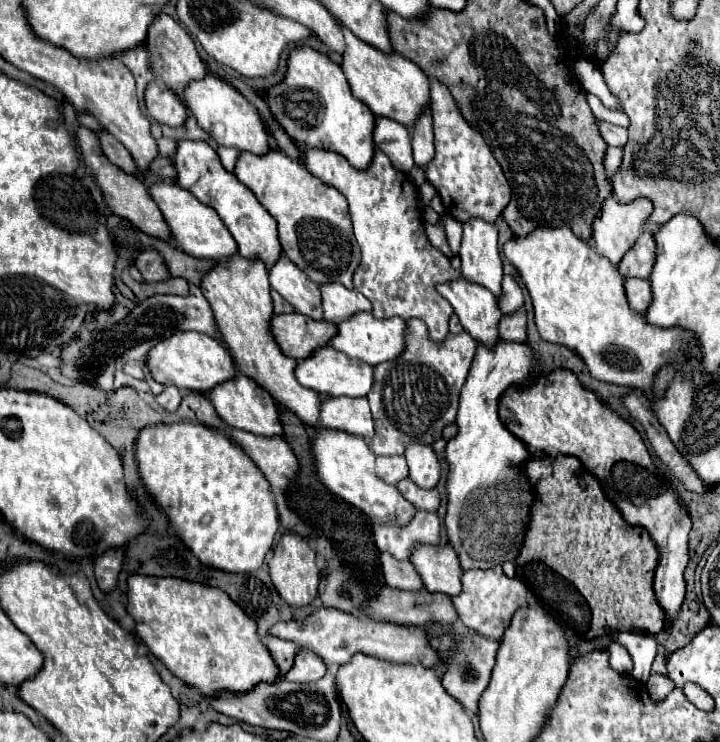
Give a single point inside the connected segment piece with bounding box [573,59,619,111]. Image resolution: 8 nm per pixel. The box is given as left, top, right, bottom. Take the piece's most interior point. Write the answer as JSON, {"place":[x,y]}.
{"place":[589,76]}

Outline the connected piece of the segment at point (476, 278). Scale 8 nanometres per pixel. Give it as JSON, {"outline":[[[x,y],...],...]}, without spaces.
{"outline":[[[483,219],[463,223],[463,243],[459,249],[461,275],[501,297],[501,257],[497,249],[497,227]]]}

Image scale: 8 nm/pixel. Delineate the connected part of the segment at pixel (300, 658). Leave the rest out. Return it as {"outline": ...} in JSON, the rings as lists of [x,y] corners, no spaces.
{"outline":[[[301,649],[299,655],[295,657],[295,665],[285,675],[285,679],[293,683],[309,683],[309,681],[319,681],[325,675],[325,671],[327,665],[323,663],[323,659],[319,659],[319,655]]]}

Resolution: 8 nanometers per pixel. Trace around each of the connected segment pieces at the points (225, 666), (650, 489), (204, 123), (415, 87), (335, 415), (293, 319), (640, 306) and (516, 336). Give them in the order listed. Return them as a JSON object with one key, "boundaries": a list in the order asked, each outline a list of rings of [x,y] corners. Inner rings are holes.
{"boundaries":[[[[129,577],[129,603],[127,613],[137,623],[137,635],[149,647],[149,651],[165,663],[165,667],[185,681],[191,687],[197,687],[207,697],[217,697],[219,691],[227,693],[247,693],[253,691],[259,683],[275,683],[281,677],[279,667],[275,665],[271,651],[257,635],[257,623],[247,617],[247,613],[229,599],[227,593],[217,587],[193,583],[187,579],[175,577]]],[[[567,369],[541,375],[533,387],[509,389],[499,403],[499,417],[515,437],[537,453],[577,457],[585,471],[601,481],[607,499],[619,507],[623,519],[649,531],[661,555],[655,571],[655,595],[669,621],[673,621],[685,597],[683,571],[689,563],[691,519],[679,493],[655,467],[637,429],[611,411],[593,391],[587,391]]],[[[207,75],[201,81],[189,83],[185,95],[185,107],[195,115],[199,127],[207,131],[219,145],[235,147],[249,153],[267,153],[269,151],[269,133],[267,127],[253,103],[249,103],[233,85]]],[[[343,27],[345,33],[345,53],[343,53],[343,71],[349,79],[353,95],[363,101],[373,115],[393,119],[401,125],[407,125],[407,129],[413,129],[419,115],[429,107],[429,79],[427,75],[411,61],[403,59],[403,55],[393,53],[385,55],[371,47],[369,43],[363,43],[357,39],[347,27]]],[[[333,397],[321,405],[321,425],[335,431],[345,431],[363,439],[375,435],[369,401],[365,397]]],[[[299,313],[273,315],[271,329],[281,351],[293,359],[303,359],[303,355],[311,355],[315,347],[329,345],[331,335],[335,335],[335,327],[331,323],[313,321]]],[[[633,277],[633,279],[625,281],[625,289],[627,289],[629,305],[635,307],[635,311],[643,315],[649,309],[651,299],[653,299],[653,295],[651,295],[651,281]]],[[[525,307],[511,315],[503,315],[499,321],[499,335],[505,341],[523,343],[527,339],[527,313]]]]}

